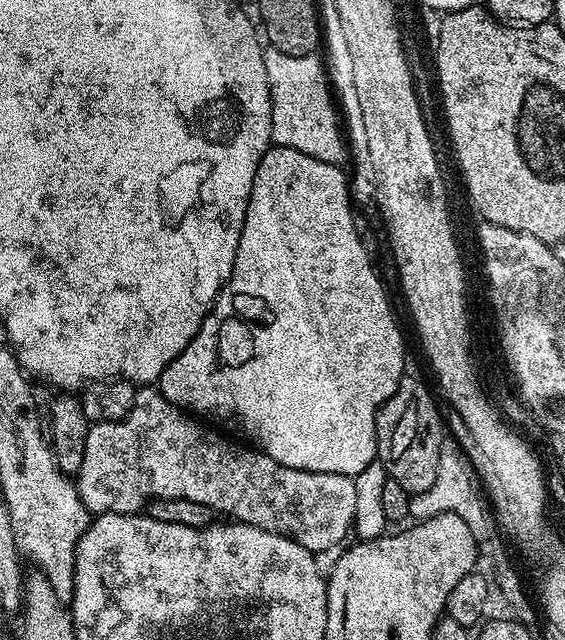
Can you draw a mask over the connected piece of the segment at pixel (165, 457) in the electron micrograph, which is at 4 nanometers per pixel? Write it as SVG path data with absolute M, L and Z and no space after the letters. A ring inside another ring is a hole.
M137 387L134 406L130 410L130 414L126 414L126 418L122 418L118 422L92 424L91 427L89 427L88 433L86 434L86 450L82 454L81 468L74 476L75 487L80 494L82 503L85 504L92 514L99 514L102 512L128 514L130 512L128 496L132 500L142 500L142 502L162 499L186 499L187 501L200 502L205 506L212 507L221 517L231 518L233 521L241 524L258 526L262 530L270 530L274 534L288 536L294 542L298 542L298 546L302 546L313 553L324 551L327 547L334 546L335 543L343 541L346 537L344 535L349 535L355 518L355 482L353 477L343 476L342 474L330 474L329 472L294 470L290 466L282 466L278 462L274 462L274 458L270 458L259 448L245 446L243 443L240 443L241 445L235 444L234 441L227 440L227 438L232 438L229 438L227 435L224 435L225 437L219 436L219 434L224 435L217 431L215 427L209 426L207 423L193 418L189 413L185 412L184 409L175 408L175 406L160 393L159 387Z

